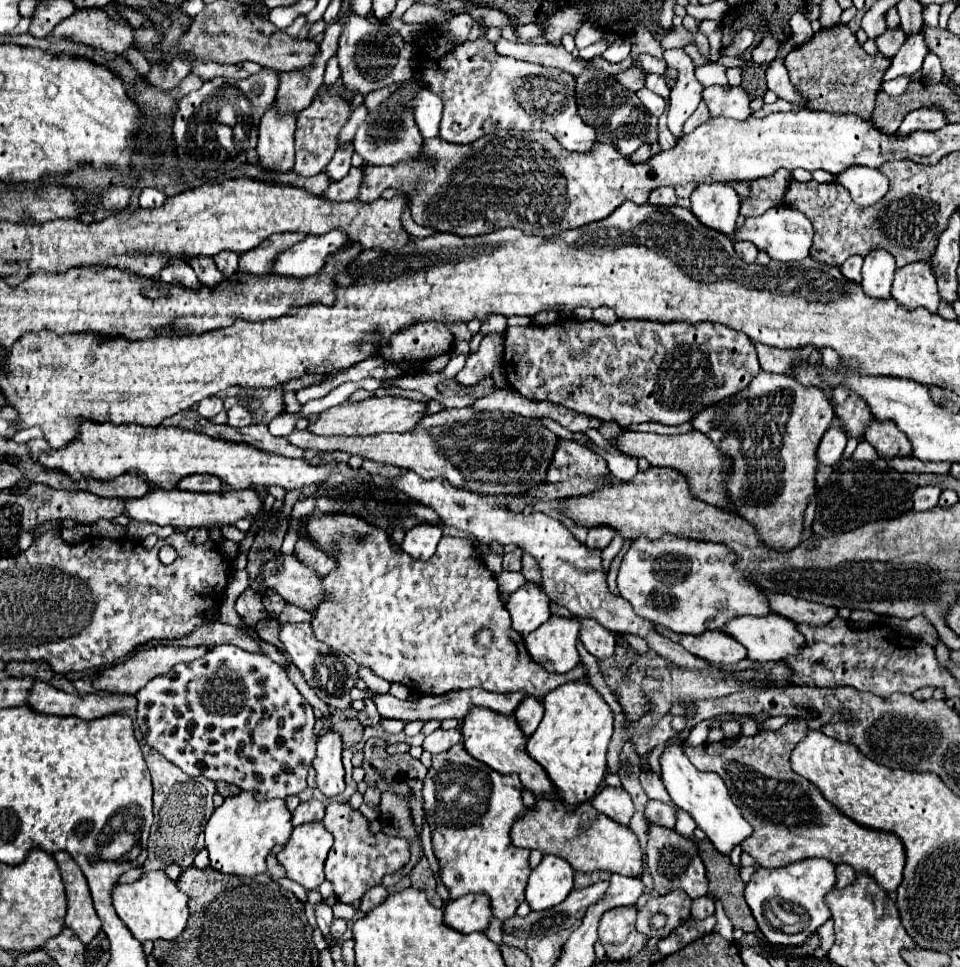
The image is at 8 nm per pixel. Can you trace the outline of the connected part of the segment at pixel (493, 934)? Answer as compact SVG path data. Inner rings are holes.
M493 917L493 920L491 920L491 924L489 924L489 928L485 930L486 936L492 942L495 942L495 944L497 944L498 946L500 946L503 943L501 925L502 922L496 917Z

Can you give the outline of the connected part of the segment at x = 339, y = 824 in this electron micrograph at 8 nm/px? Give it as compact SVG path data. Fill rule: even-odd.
M331 802L327 806L323 824L335 838L335 844L325 860L325 878L333 884L333 890L339 902L353 904L371 886L381 884L383 874L397 872L401 866L409 862L409 844L405 838L385 836L381 832L371 834L367 828L369 822L363 818L359 810L353 810L349 804Z

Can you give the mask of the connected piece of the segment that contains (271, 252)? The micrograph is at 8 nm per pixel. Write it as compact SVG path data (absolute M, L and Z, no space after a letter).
M287 232L287 234L273 234L271 238L267 238L265 242L261 242L255 250L249 250L245 254L241 254L239 258L239 270L241 272L251 272L251 274L269 274L273 260L279 252L287 250L289 246L293 246L295 242L303 240L305 234L299 232Z

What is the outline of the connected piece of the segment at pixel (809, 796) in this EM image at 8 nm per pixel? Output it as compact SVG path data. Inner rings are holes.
M791 718L777 732L759 732L749 738L725 738L697 748L685 744L685 754L699 770L717 772L723 778L733 802L753 826L753 834L743 840L741 848L751 854L759 866L779 868L803 858L827 858L833 864L849 864L855 872L865 870L875 876L883 890L895 892L903 880L903 842L891 832L873 830L843 816L829 800L825 800L815 784L795 774L789 766L789 754L807 730L807 722Z

